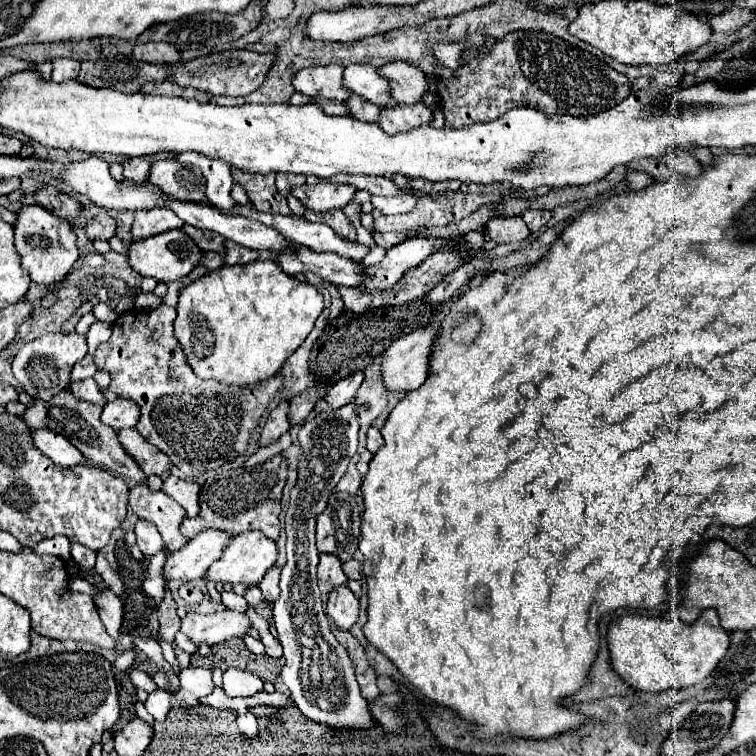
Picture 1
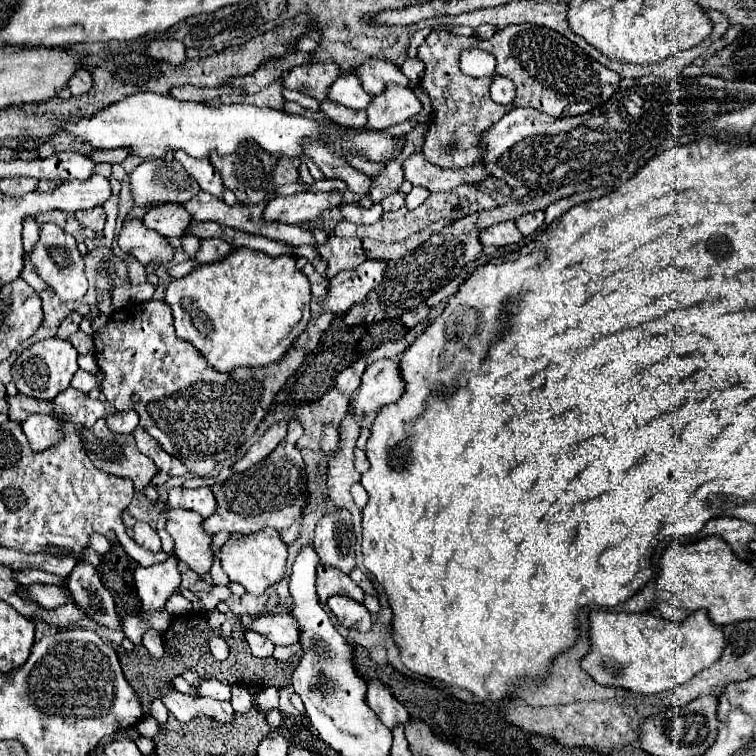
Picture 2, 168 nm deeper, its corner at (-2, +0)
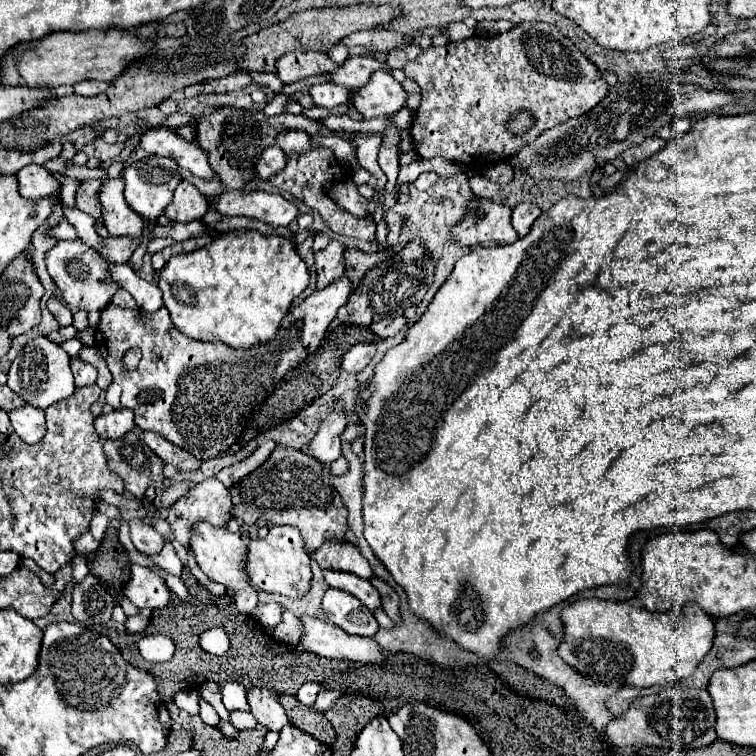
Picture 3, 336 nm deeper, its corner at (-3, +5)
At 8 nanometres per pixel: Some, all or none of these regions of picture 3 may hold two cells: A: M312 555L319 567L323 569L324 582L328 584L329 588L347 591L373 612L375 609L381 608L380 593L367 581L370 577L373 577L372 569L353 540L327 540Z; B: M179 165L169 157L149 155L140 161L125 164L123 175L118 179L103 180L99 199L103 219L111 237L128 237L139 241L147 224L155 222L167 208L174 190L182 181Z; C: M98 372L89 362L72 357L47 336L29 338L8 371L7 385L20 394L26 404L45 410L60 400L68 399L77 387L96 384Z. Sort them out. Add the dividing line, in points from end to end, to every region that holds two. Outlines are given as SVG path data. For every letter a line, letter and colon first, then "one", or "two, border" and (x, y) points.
A: two, border (323, 569), (350, 572), (366, 580)
B: two, border (122, 175), (124, 181), (124, 200), (146, 224)
C: two, border (72, 359), (70, 367), (76, 387)

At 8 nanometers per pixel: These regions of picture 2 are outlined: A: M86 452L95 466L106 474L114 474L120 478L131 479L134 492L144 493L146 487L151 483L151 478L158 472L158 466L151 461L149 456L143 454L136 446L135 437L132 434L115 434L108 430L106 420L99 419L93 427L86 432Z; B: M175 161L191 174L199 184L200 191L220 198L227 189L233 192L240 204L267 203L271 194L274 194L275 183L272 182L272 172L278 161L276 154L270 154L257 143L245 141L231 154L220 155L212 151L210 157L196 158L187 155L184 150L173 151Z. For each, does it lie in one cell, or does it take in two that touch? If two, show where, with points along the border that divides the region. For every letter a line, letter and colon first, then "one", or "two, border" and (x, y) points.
A: one
B: two, border (209, 158), (210, 163), (218, 171), (222, 185), (226, 188)

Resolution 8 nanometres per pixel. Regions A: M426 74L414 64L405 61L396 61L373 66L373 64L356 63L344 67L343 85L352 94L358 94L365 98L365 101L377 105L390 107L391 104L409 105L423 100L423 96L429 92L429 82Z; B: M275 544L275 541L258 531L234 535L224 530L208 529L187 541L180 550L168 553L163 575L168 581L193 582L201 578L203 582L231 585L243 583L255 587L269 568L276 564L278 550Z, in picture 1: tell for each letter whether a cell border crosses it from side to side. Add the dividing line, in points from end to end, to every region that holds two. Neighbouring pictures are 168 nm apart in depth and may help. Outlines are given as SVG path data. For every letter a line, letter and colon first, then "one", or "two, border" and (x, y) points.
A: two, border (379, 67), (379, 72), (388, 81), (390, 86), (392, 103)
B: two, border (234, 535), (221, 555), (205, 571), (202, 578)

